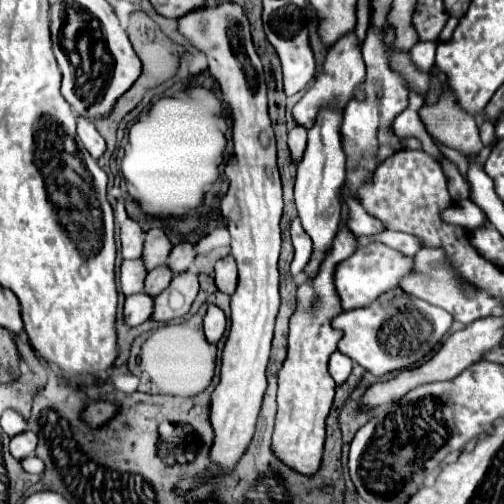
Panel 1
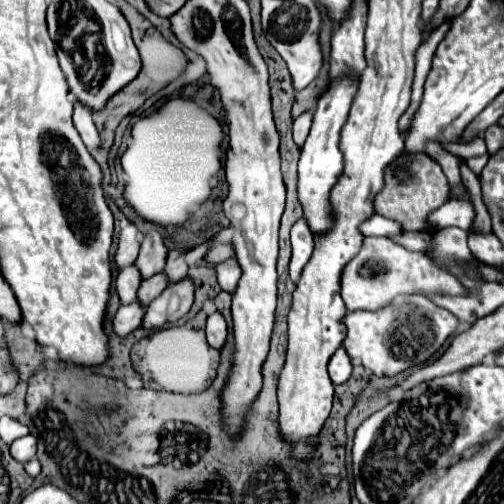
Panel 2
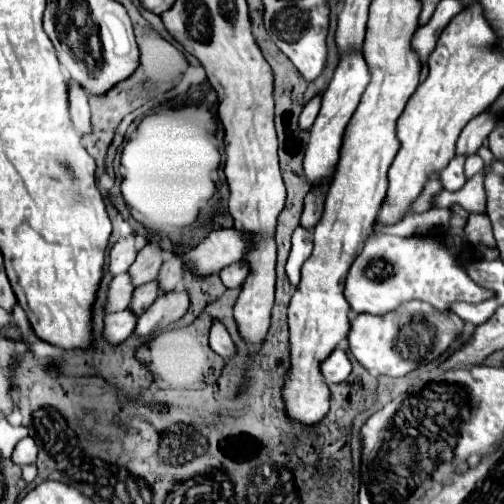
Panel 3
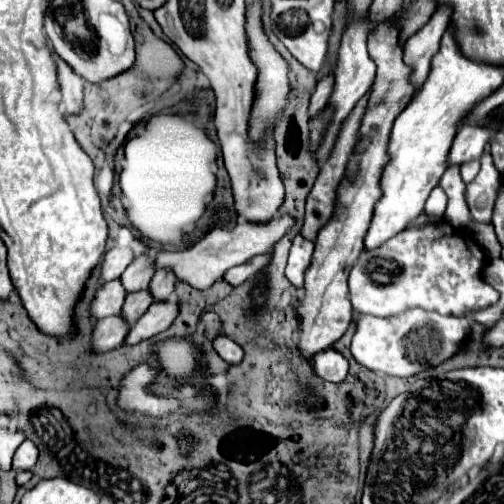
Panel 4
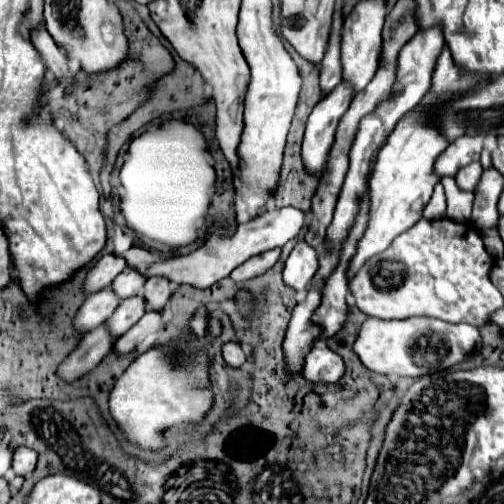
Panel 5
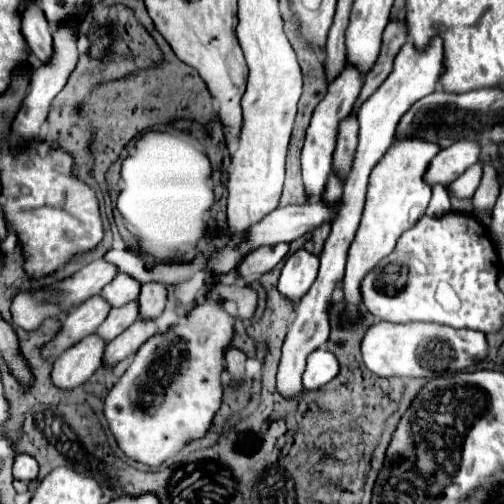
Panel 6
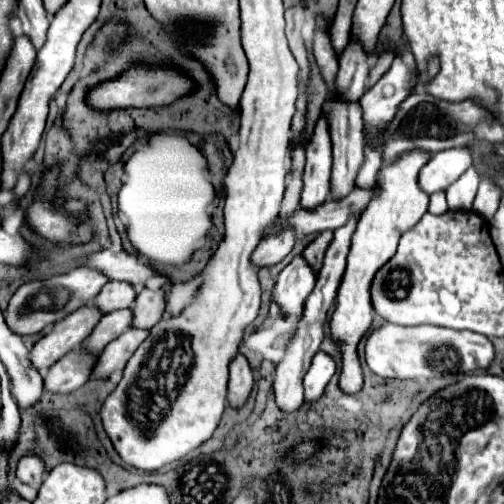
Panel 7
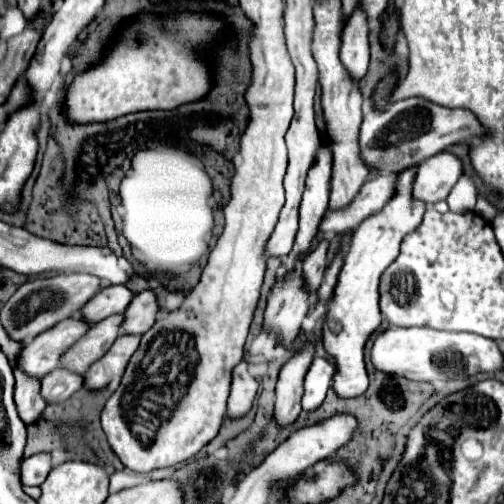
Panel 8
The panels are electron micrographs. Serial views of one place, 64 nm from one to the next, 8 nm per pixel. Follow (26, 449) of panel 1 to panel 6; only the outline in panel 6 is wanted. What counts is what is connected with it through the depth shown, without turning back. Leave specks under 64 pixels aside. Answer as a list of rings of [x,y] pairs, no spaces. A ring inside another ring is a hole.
[[[16,454],[14,458],[14,478],[22,482],[30,482],[38,476],[38,464],[30,454]]]

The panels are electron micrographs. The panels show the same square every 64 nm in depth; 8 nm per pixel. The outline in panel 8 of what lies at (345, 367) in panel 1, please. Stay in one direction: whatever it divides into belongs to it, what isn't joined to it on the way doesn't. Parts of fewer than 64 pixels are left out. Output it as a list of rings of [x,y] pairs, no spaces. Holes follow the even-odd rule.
[[[316,356],[304,380],[304,396],[302,396],[304,410],[314,410],[324,402],[326,392],[332,384],[332,376],[334,376],[334,366],[326,358]]]

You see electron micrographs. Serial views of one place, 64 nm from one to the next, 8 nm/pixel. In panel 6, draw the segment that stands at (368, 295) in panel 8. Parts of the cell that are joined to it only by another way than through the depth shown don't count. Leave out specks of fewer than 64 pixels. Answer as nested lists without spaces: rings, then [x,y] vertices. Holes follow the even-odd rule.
[[[396,138],[388,148],[388,152],[380,158],[376,168],[372,170],[362,222],[350,246],[346,276],[342,280],[344,300],[348,304],[348,310],[344,312],[344,320],[358,318],[360,280],[364,278],[364,274],[372,270],[384,256],[388,256],[394,250],[396,240],[402,236],[402,232],[412,228],[412,224],[416,224],[416,220],[420,220],[420,216],[426,212],[426,206],[432,196],[432,188],[424,182],[424,172],[440,150],[442,148],[438,144],[426,144],[426,140],[422,138]]]

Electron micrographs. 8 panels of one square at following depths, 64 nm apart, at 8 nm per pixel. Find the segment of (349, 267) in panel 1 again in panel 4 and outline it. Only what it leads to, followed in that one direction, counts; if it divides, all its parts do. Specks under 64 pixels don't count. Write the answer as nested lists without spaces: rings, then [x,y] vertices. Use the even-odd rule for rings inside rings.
[[[448,222],[428,224],[408,228],[390,240],[386,240],[380,248],[372,252],[362,252],[358,262],[354,264],[348,288],[350,288],[350,302],[358,314],[372,314],[372,316],[394,316],[408,308],[424,308],[430,312],[438,312],[442,316],[468,316],[472,310],[482,310],[498,302],[498,292],[480,278],[480,270],[486,264],[484,252],[472,240],[466,230],[456,230]]]

